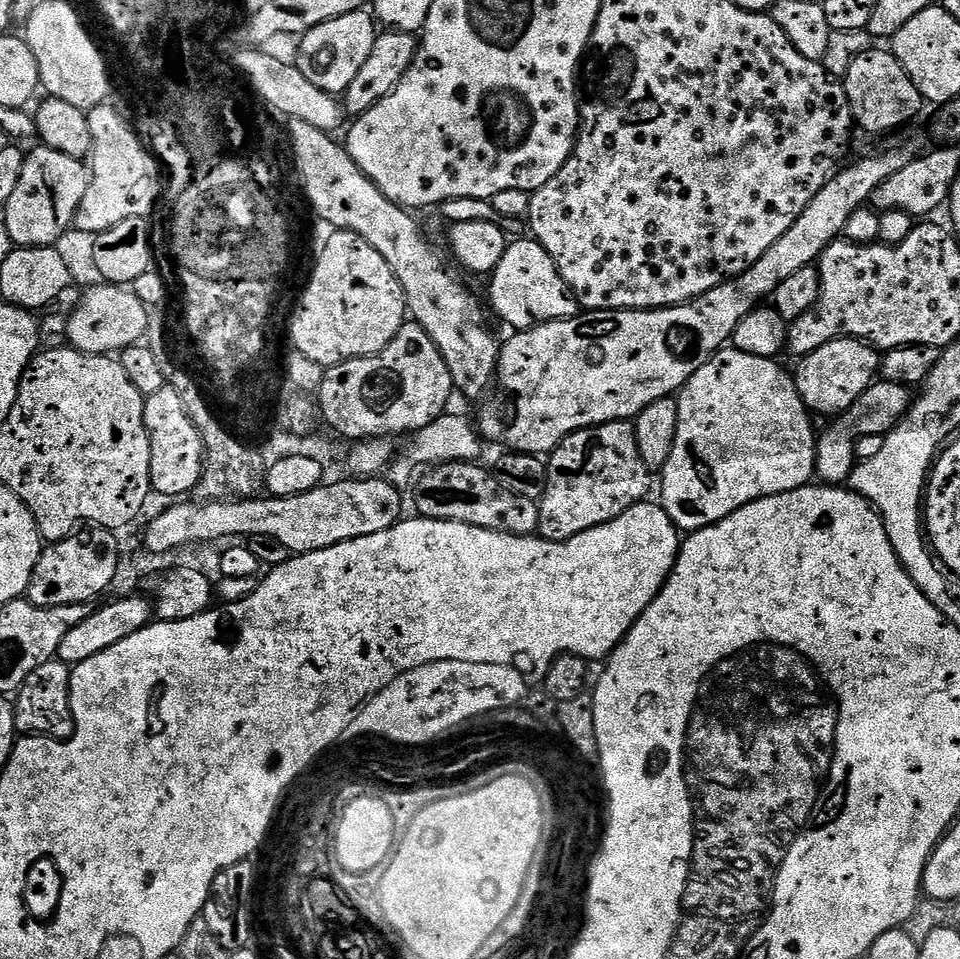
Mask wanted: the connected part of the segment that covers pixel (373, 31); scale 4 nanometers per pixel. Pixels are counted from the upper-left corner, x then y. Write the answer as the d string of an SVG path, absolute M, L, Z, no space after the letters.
M365 9L334 18L310 29L301 37L298 54L294 57L295 66L314 86L335 96L343 95L370 56L377 35L377 21Z

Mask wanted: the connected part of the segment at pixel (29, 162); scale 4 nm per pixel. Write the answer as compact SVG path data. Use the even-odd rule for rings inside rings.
M36 146L33 152L29 151L24 157L22 166L22 178L14 190L13 196L8 203L3 205L4 228L7 239L13 245L21 248L46 248L55 246L64 234L76 223L76 211L82 206L82 198L86 198L88 181L90 179L89 169L84 160L75 160L66 154L58 154L58 150L50 150L43 146Z

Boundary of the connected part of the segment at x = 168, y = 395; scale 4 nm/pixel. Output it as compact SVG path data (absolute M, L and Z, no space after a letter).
M171 386L144 401L144 421L150 438L150 482L153 493L184 498L188 491L199 489L204 476L204 443L200 431L192 422L182 399Z

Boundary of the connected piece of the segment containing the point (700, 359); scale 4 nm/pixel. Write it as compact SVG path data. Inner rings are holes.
M888 148L881 156L868 156L865 160L856 160L849 168L844 168L835 173L831 178L822 184L818 190L817 196L807 201L805 209L801 213L794 216L789 229L756 262L740 275L724 281L724 283L710 289L704 296L695 299L694 302L680 304L670 308L656 308L648 311L581 311L579 316L572 316L568 320L551 320L545 324L535 324L532 328L516 330L511 333L512 337L508 341L500 344L500 361L496 363L496 380L502 387L508 388L508 396L496 396L493 400L485 399L479 405L480 420L478 419L478 431L485 441L493 440L496 444L505 444L505 449L511 450L513 453L533 453L533 454L551 454L558 445L570 434L574 434L579 428L593 428L595 424L609 424L615 420L631 421L642 410L646 410L646 406L650 406L650 402L661 400L667 396L675 397L683 388L693 374L698 371L715 352L719 352L731 341L734 330L738 326L738 322L742 322L742 318L746 318L746 314L750 314L758 307L761 302L775 293L776 287L786 278L790 278L790 274L795 274L797 270L803 268L811 268L823 256L825 250L831 246L835 240L841 239L846 226L846 218L850 218L850 214L854 214L854 210L865 207L871 201L874 190L878 190L878 186L882 186L882 182L886 182L886 178L893 177L898 174L898 170L902 170L914 158L914 152L908 148Z

